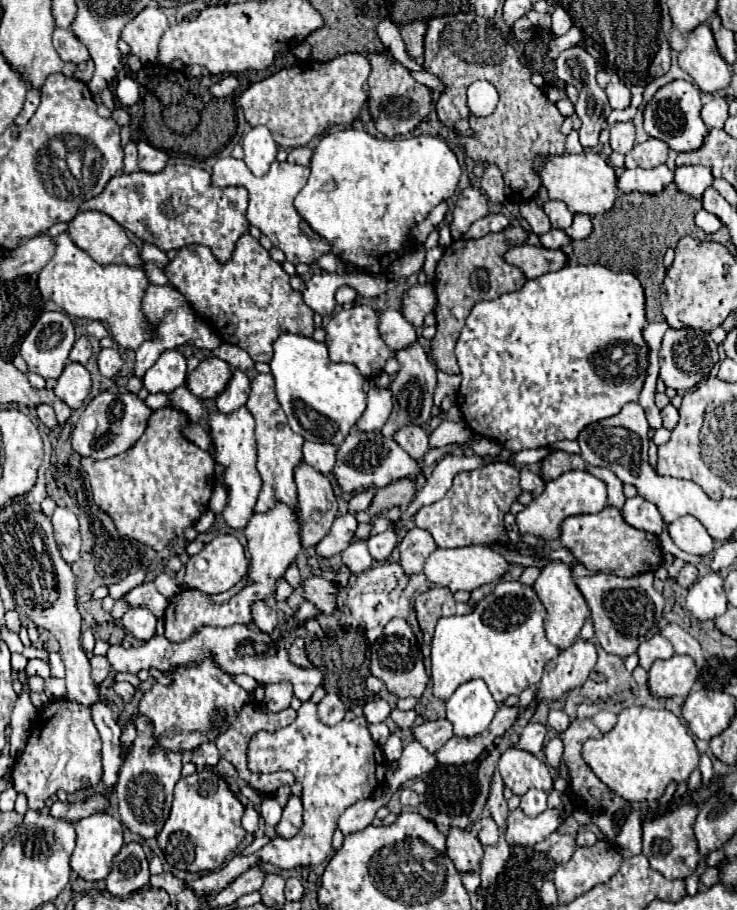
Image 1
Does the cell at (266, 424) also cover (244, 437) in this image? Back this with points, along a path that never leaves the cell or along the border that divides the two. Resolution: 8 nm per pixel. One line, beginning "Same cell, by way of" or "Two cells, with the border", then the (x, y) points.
Two cells, with the border (245, 406), (249, 409), (249, 412), (251, 412), (256, 422), (256, 469), (262, 480), (261, 491), (259, 492), (257, 503), (253, 508), (254, 513)

